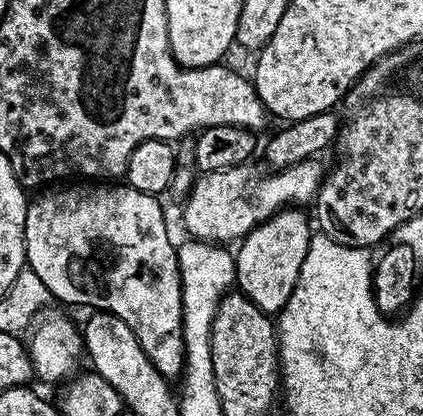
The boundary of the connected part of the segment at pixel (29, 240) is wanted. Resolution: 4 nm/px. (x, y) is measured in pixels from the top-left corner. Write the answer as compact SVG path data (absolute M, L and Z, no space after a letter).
M72 183L69 189L56 189L60 187L52 187L44 193L41 197L32 197L28 203L28 210L26 211L26 223L24 224L24 255L26 258L27 268L34 271L34 275L38 275L38 279L42 279L42 283L46 283L46 287L51 291L53 298L58 302L65 301L68 305L93 305L91 308L96 311L107 311L118 315L118 319L122 319L122 323L126 323L126 327L130 327L130 331L134 331L134 335L138 339L138 343L142 347L142 351L146 351L146 355L150 359L150 363L154 363L154 367L158 367L158 371L169 379L176 379L184 372L184 343L183 343L183 291L180 286L179 263L176 258L177 246L168 238L168 225L164 222L164 209L159 205L157 198L150 193L143 193L137 189L133 189L127 183Z

